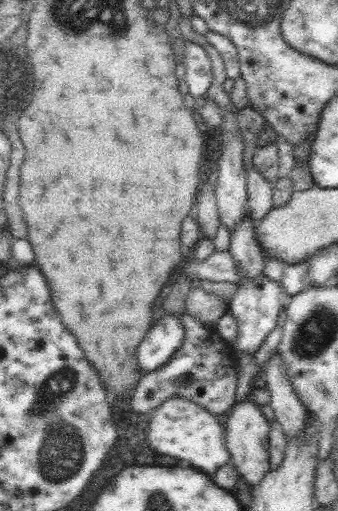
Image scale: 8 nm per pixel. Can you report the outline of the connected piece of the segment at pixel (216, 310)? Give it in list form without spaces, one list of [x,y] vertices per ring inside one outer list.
[[[199,286],[190,289],[186,297],[185,309],[195,318],[216,327],[219,318],[228,311],[228,302]]]

